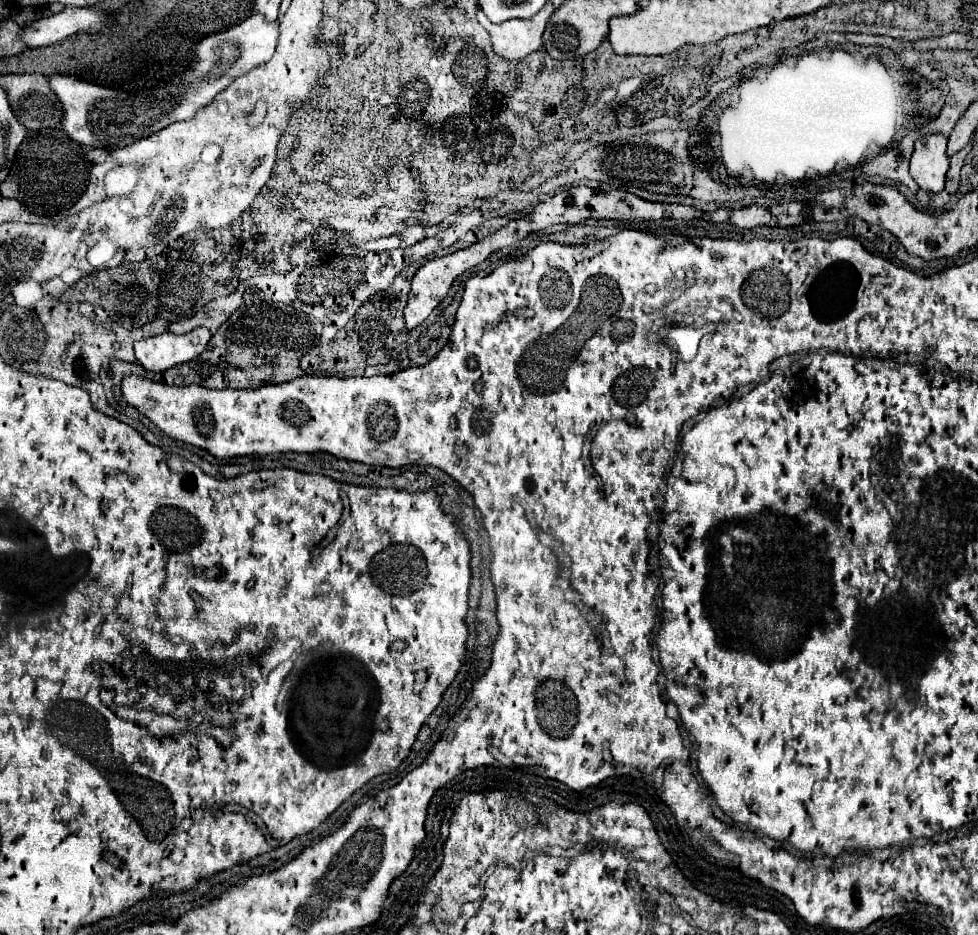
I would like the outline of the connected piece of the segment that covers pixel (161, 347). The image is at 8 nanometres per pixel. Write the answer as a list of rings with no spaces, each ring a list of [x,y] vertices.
[[[195,328],[183,336],[165,332],[139,340],[135,358],[147,372],[165,372],[171,366],[195,360],[205,350],[209,338],[211,332],[207,328]]]

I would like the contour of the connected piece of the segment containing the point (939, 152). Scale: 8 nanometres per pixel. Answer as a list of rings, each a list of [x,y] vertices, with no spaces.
[[[925,136],[915,142],[915,152],[911,156],[911,176],[923,192],[939,194],[945,186],[945,174],[949,170],[949,158],[945,154],[947,138]]]

